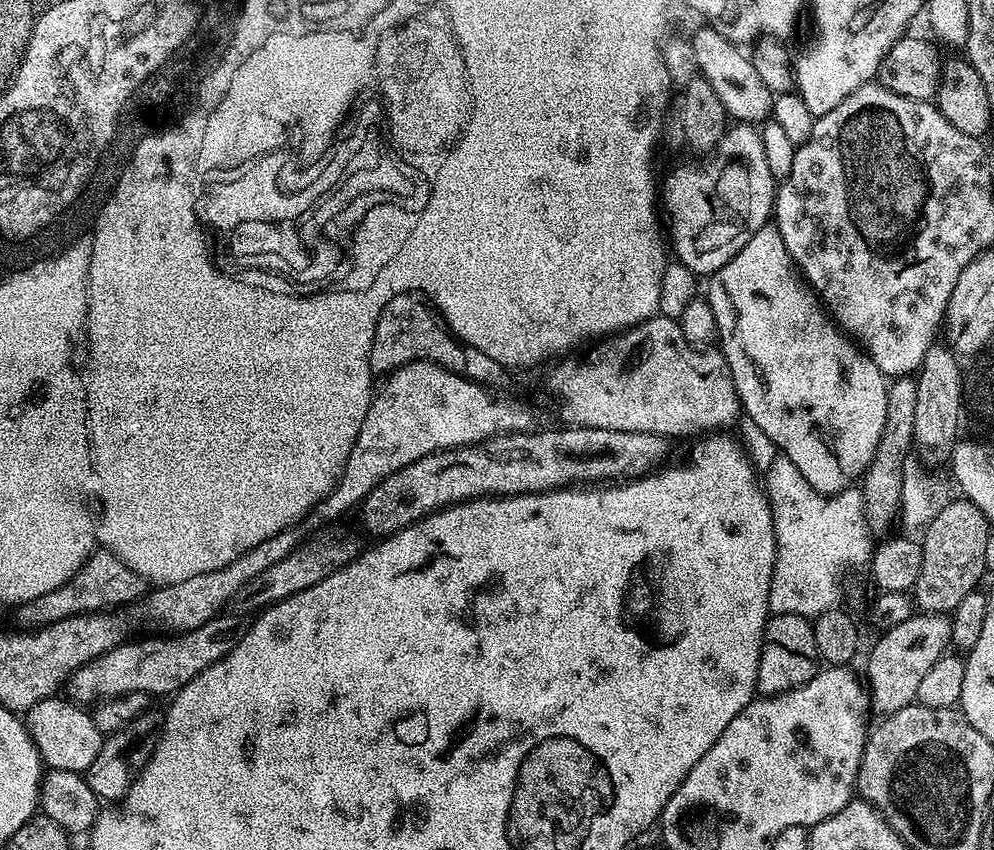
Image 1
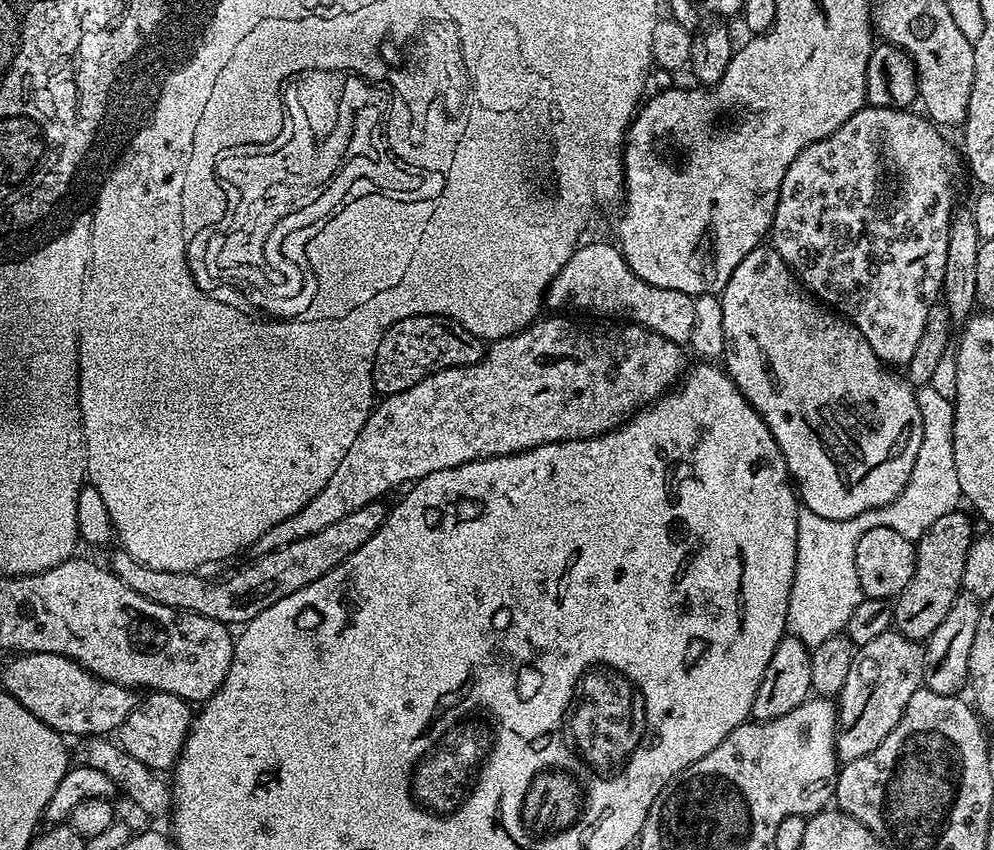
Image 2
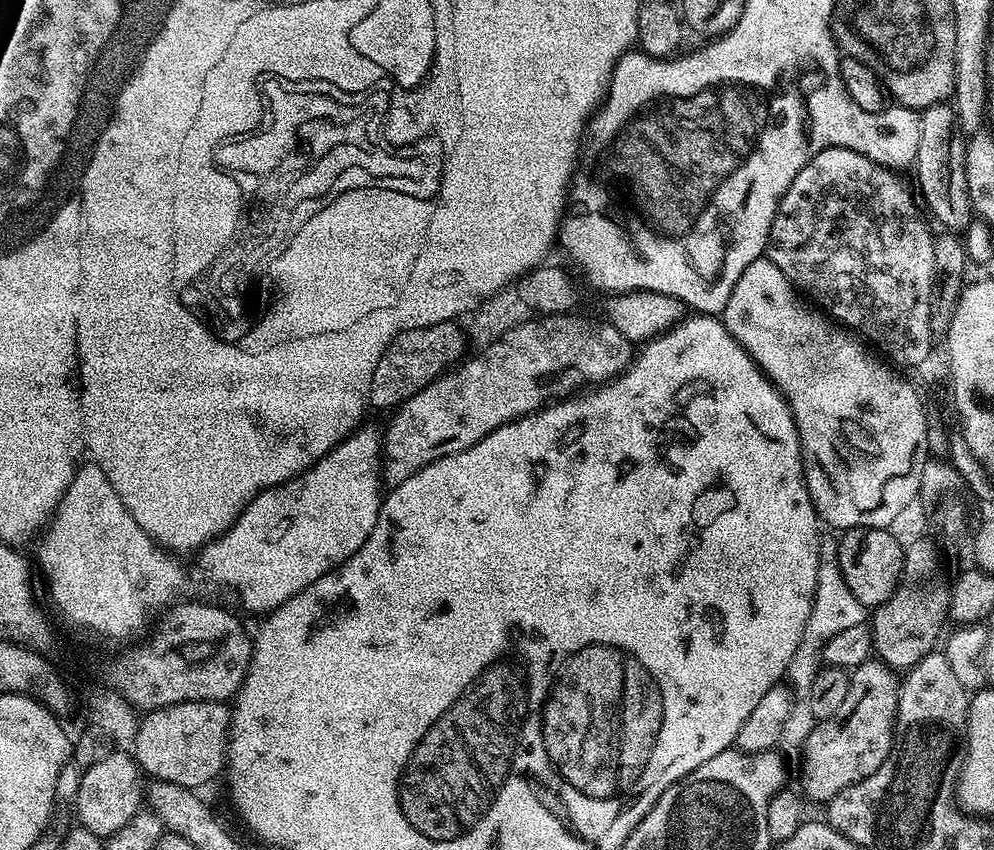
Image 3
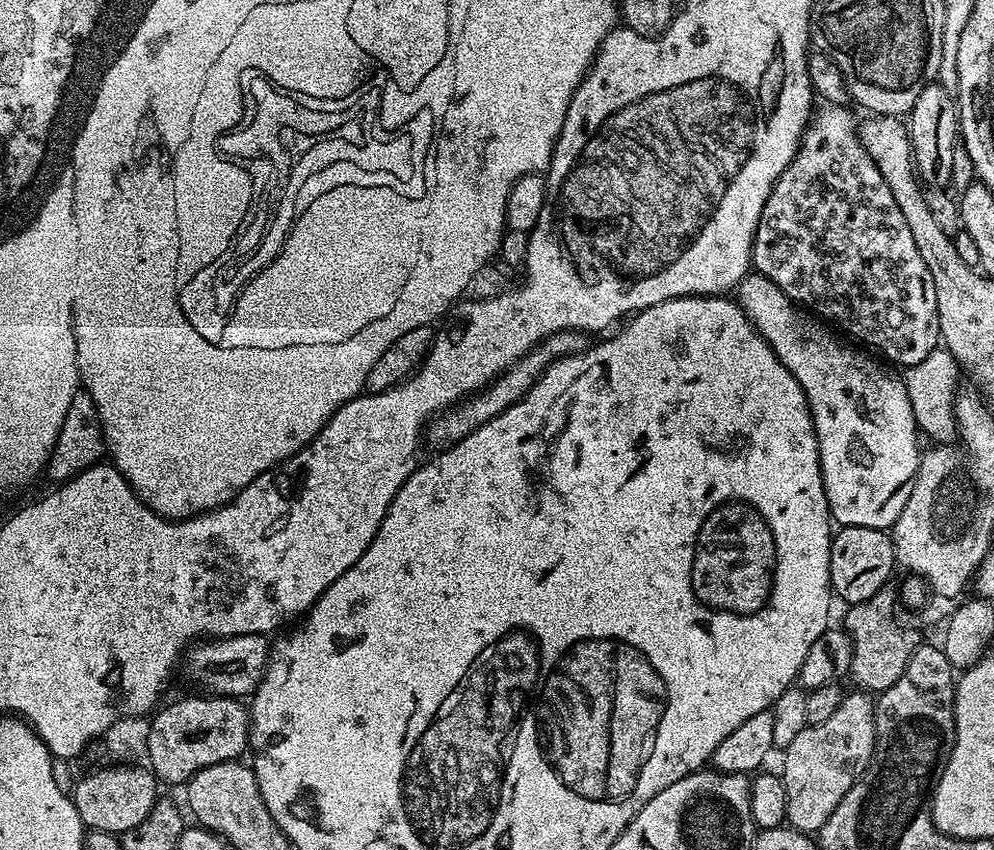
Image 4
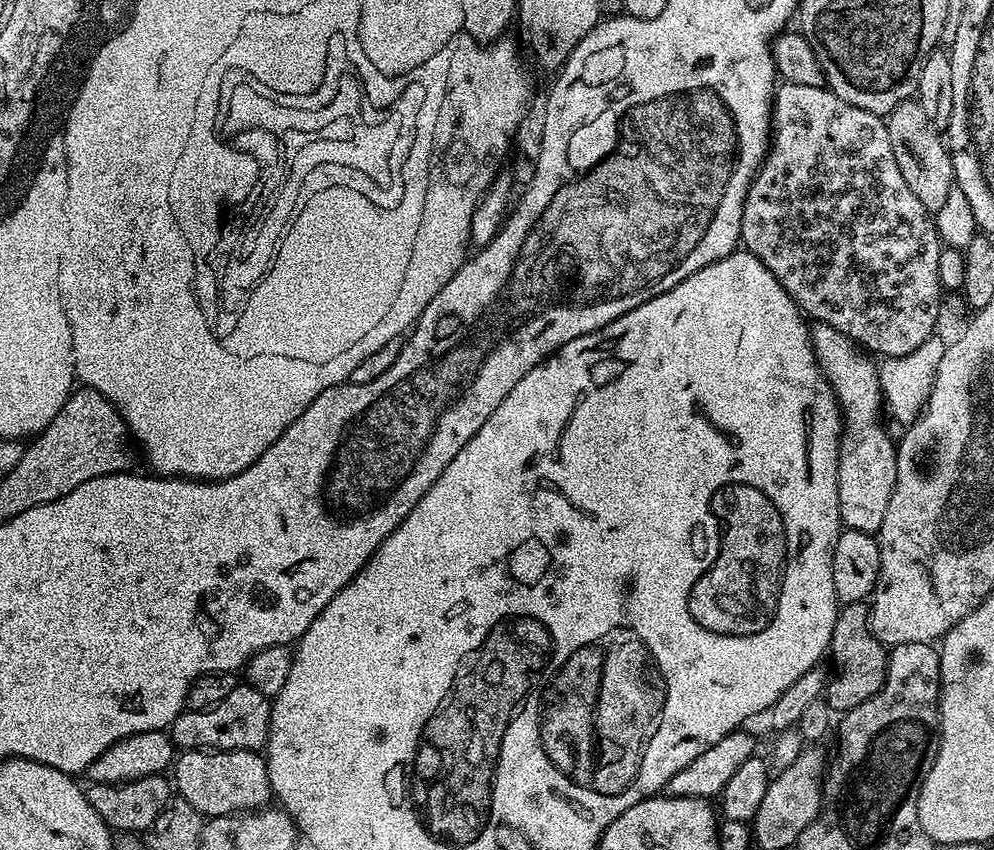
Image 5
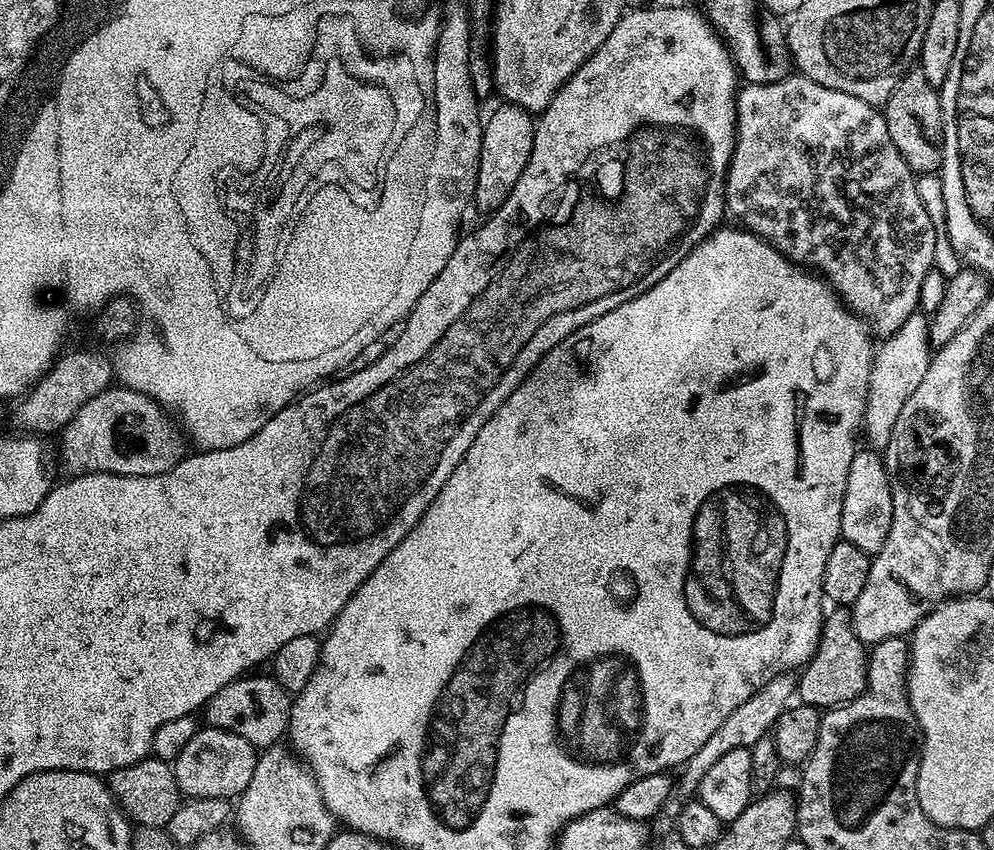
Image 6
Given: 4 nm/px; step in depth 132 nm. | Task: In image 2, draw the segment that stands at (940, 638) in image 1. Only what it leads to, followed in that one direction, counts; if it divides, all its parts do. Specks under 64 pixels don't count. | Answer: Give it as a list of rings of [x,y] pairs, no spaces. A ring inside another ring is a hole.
[[[883,632],[874,638],[874,642],[857,647],[846,686],[842,686],[838,697],[837,761],[857,760],[870,754],[870,750],[882,746],[882,738],[886,738],[886,734],[898,726],[906,702],[910,702],[911,696],[923,683],[924,649],[901,632]]]

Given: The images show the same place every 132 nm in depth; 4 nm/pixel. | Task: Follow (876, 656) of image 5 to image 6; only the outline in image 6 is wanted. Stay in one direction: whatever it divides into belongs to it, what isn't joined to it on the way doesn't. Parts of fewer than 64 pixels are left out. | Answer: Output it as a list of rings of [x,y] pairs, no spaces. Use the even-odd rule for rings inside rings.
[[[844,606],[833,607],[825,615],[824,624],[820,628],[816,653],[808,659],[799,673],[799,703],[809,704],[821,710],[836,708],[839,704],[849,704],[855,696],[864,692],[864,673],[867,671],[868,653],[858,634],[854,634],[851,611]]]

